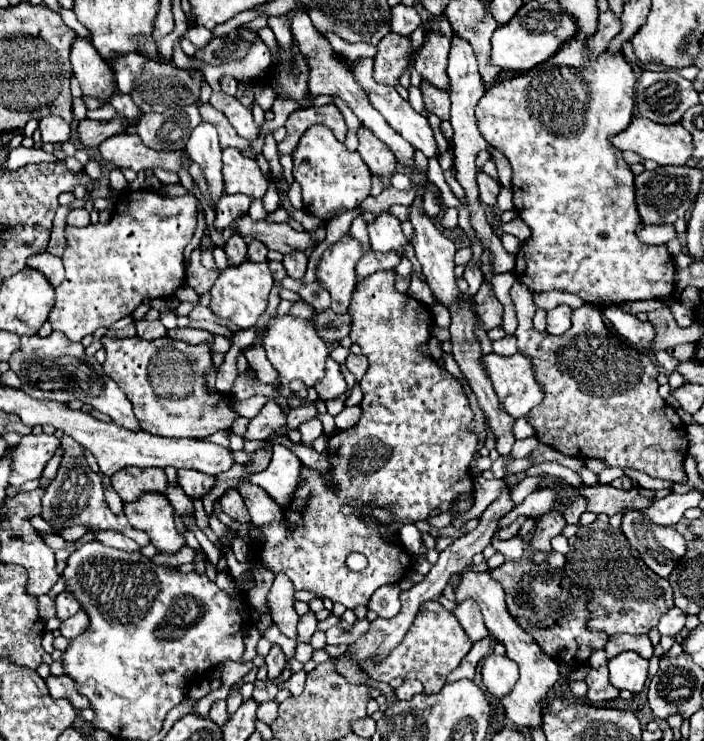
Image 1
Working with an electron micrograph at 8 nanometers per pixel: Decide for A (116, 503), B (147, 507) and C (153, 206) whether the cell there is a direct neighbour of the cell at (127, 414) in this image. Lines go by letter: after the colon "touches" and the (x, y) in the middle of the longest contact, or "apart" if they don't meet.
A: apart
B: apart
C: touches (66, 336)

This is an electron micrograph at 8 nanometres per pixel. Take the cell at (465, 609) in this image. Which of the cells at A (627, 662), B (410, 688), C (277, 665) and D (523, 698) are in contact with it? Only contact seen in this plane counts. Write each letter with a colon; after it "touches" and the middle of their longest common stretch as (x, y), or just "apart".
A: apart
B: apart
C: apart
D: touches (480, 611)

